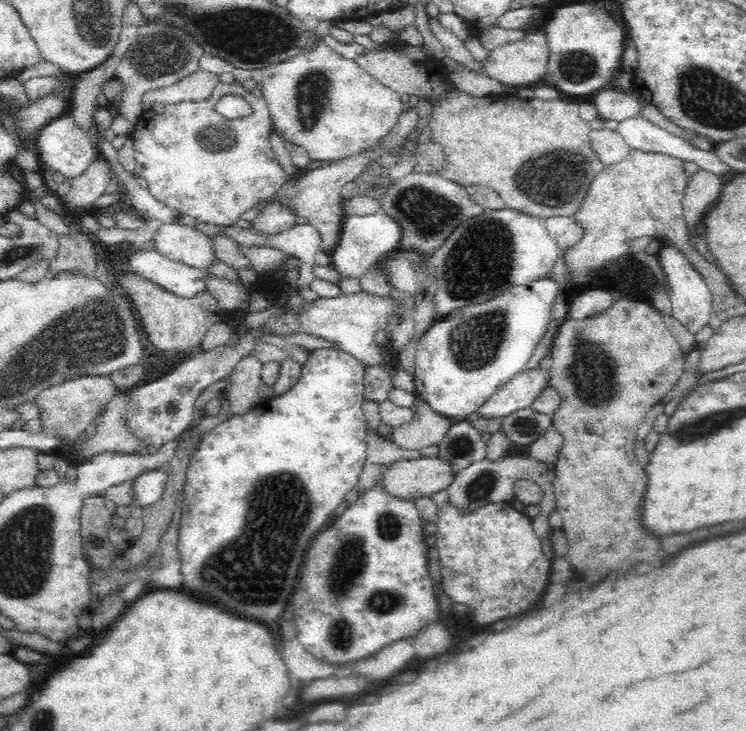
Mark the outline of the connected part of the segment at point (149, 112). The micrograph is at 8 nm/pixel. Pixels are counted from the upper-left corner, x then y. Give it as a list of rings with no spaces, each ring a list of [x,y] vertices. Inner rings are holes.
[[[218,81],[218,84],[214,86],[212,94],[205,97],[204,100],[182,100],[180,102],[168,102],[165,104],[165,111],[156,112],[152,107],[144,109],[140,116],[138,116],[137,125],[135,131],[132,133],[134,158],[136,160],[136,171],[140,177],[146,179],[148,182],[149,192],[156,198],[156,200],[168,205],[172,209],[179,211],[180,213],[189,214],[194,218],[196,222],[207,222],[218,225],[233,226],[238,220],[240,214],[251,208],[257,201],[268,197],[273,194],[273,190],[280,187],[284,180],[287,178],[282,166],[276,161],[275,152],[270,148],[270,141],[268,139],[269,131],[272,128],[272,122],[270,118],[269,108],[265,99],[255,91],[246,91],[242,84],[238,81],[234,83],[224,83]],[[225,94],[237,94],[248,101],[248,104],[252,107],[252,114],[248,116],[236,116],[236,118],[226,118],[219,112],[216,112],[215,104],[216,100],[220,100]]]

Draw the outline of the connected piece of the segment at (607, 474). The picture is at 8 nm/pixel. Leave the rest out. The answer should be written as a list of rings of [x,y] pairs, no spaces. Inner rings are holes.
[[[625,297],[621,300],[614,301],[614,306],[608,312],[604,312],[604,314],[596,315],[586,320],[563,321],[554,339],[554,346],[550,352],[551,372],[554,372],[551,378],[551,386],[559,389],[562,395],[562,404],[556,411],[556,414],[551,417],[551,420],[565,438],[564,446],[560,450],[555,462],[557,474],[554,479],[557,498],[555,510],[562,517],[561,526],[564,527],[569,540],[569,548],[566,554],[567,559],[571,563],[572,569],[578,570],[578,572],[608,572],[612,568],[620,568],[620,564],[624,560],[652,562],[656,550],[660,548],[660,540],[656,538],[655,531],[651,528],[651,525],[647,524],[647,488],[649,478],[647,477],[646,468],[639,463],[636,455],[635,444],[637,440],[635,436],[637,434],[637,428],[645,419],[648,410],[661,401],[662,396],[674,386],[674,382],[682,374],[682,366],[685,362],[686,354],[680,348],[678,341],[672,336],[672,333],[658,314],[648,300],[646,302],[632,301]]]

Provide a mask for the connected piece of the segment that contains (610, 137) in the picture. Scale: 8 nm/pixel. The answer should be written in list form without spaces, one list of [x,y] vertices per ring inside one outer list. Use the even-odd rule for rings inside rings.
[[[605,127],[600,130],[592,129],[590,136],[592,148],[599,153],[604,165],[622,160],[629,152],[629,144],[617,130],[609,130]]]

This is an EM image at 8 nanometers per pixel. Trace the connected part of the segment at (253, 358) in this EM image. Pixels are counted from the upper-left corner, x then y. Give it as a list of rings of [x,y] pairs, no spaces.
[[[252,352],[244,357],[230,374],[231,383],[223,392],[233,415],[255,410],[260,405],[258,385],[262,365],[261,360]]]

